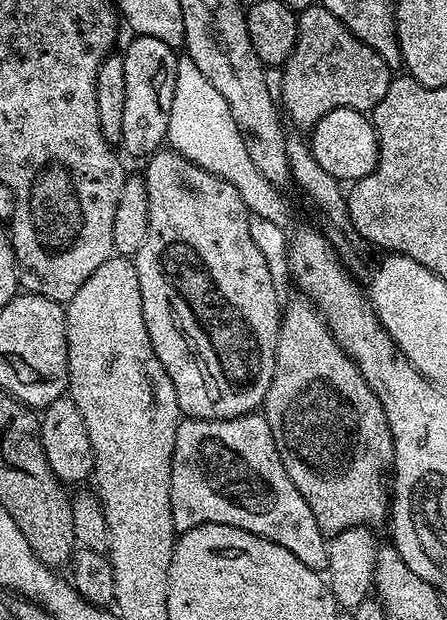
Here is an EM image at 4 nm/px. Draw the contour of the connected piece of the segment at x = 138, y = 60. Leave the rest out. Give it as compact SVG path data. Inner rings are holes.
M139 35L131 38L128 50L122 53L126 67L126 108L122 110L122 135L119 144L132 157L147 158L157 152L168 140L170 103L174 103L174 75L177 50L162 43L162 39L150 39Z

